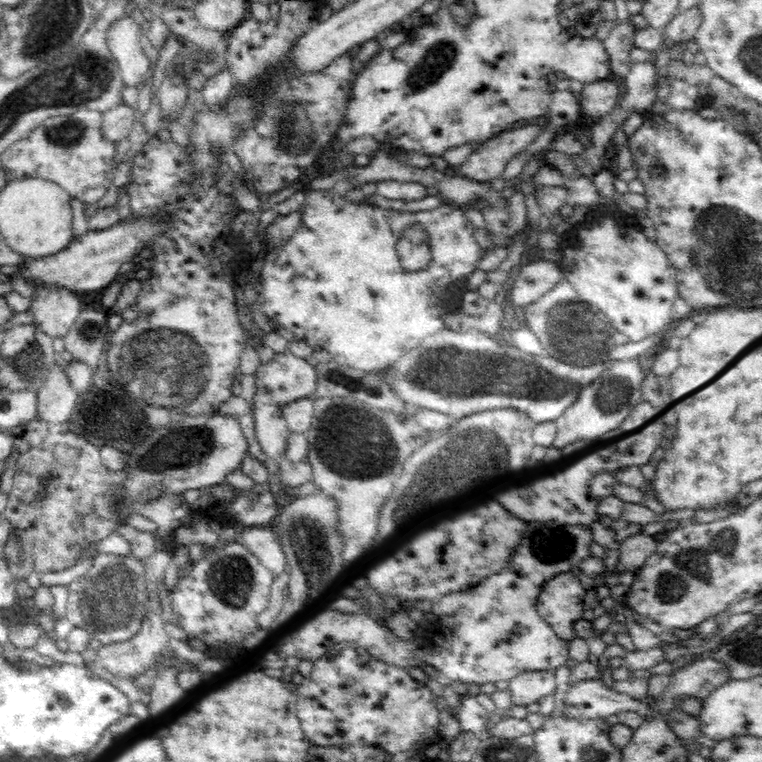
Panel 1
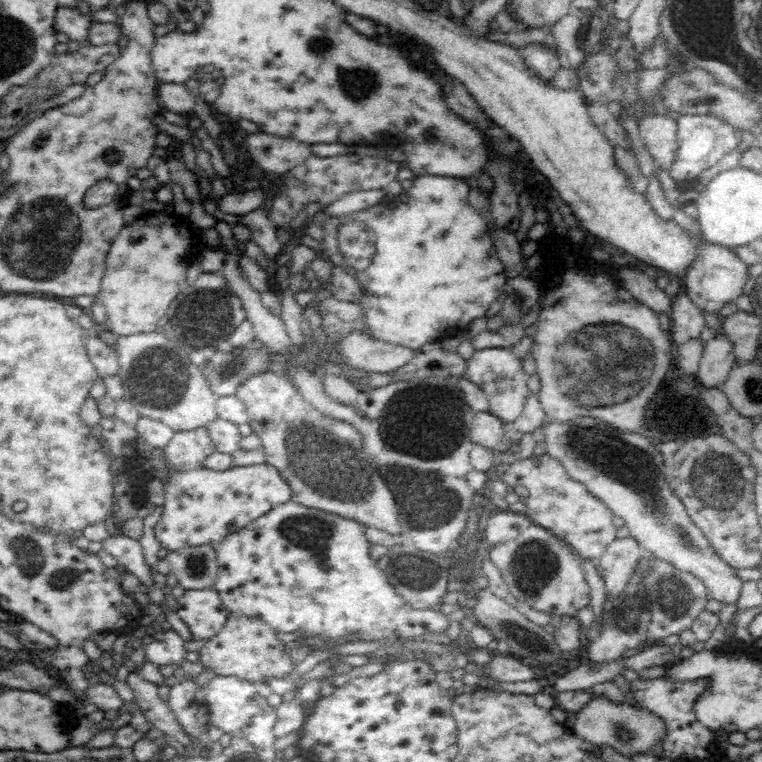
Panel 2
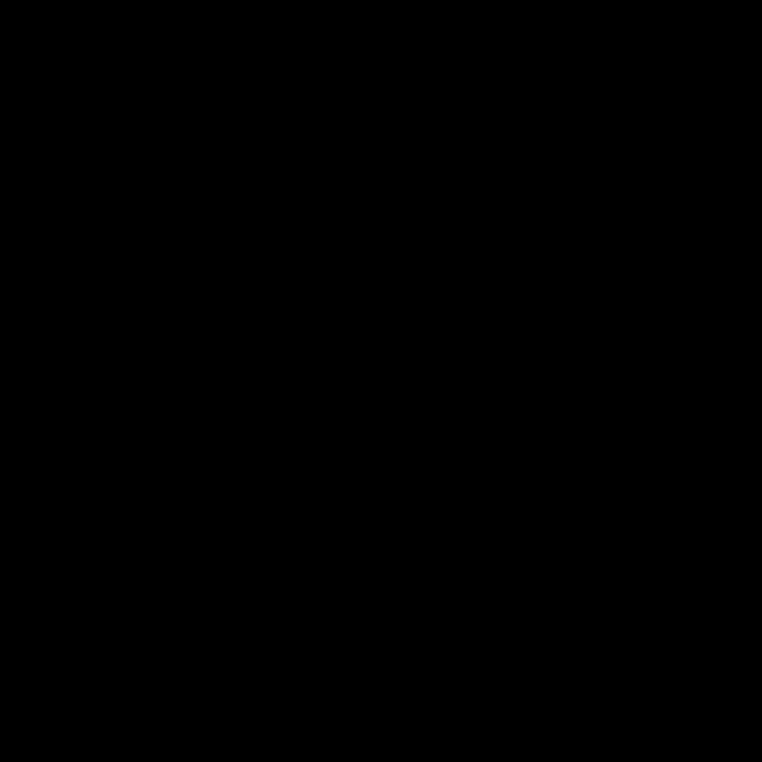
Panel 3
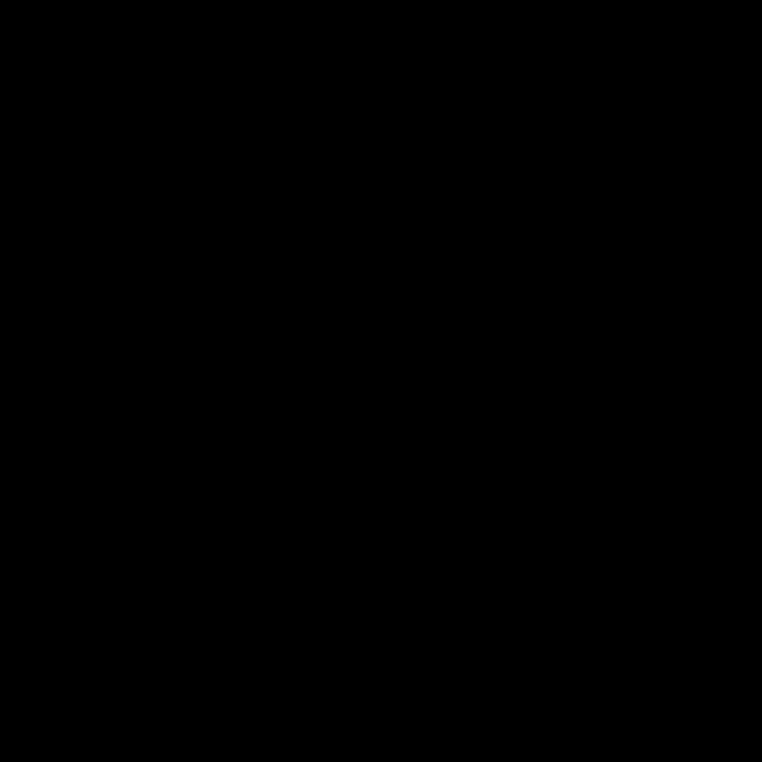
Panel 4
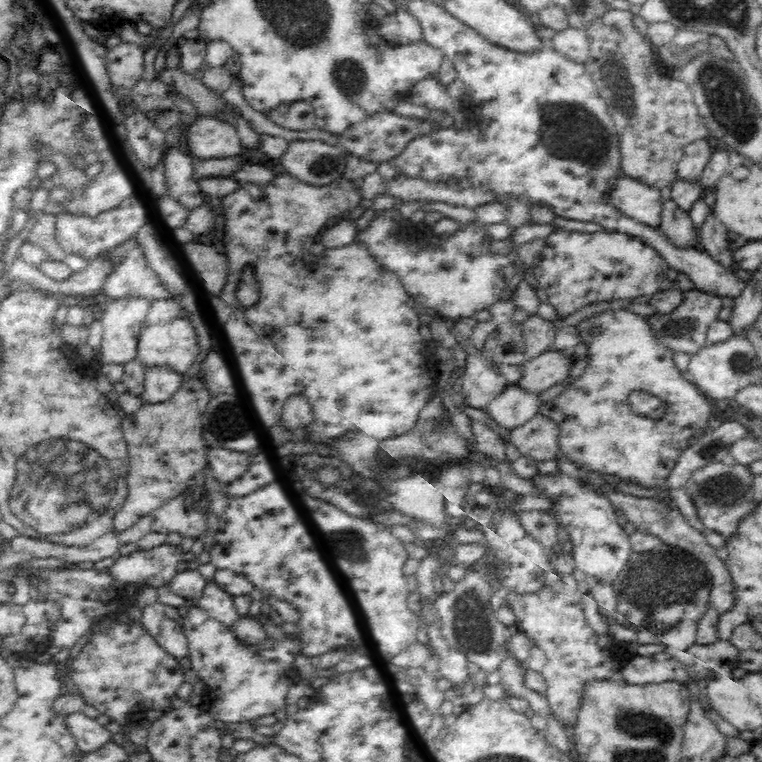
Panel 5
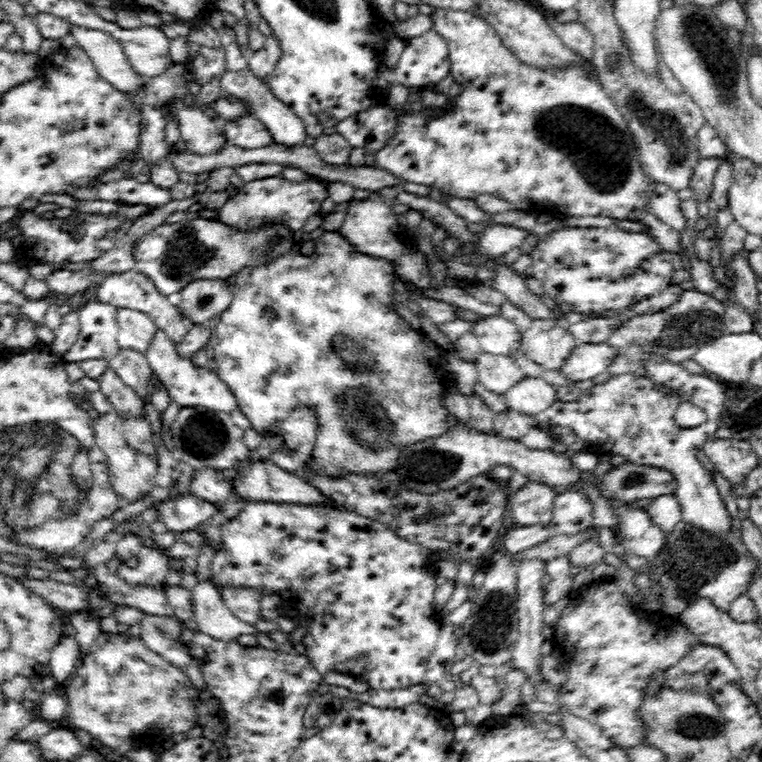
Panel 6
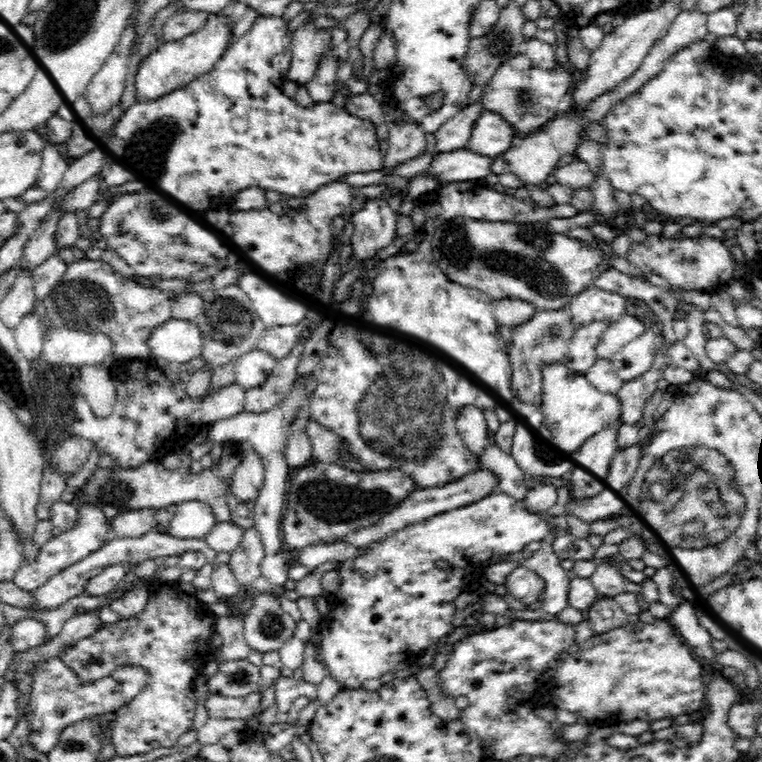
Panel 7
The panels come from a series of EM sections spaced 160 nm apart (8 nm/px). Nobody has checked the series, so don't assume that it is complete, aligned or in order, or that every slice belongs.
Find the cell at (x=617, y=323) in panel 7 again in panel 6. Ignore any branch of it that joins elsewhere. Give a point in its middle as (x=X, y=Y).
(x=135, y=329)

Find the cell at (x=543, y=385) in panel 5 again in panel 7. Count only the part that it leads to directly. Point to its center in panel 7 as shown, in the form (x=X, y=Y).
(x=174, y=341)

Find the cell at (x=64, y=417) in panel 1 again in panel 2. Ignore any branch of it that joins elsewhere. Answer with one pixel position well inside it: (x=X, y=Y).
(x=717, y=359)

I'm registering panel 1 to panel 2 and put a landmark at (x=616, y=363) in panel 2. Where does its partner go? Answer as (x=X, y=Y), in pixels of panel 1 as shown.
(x=149, y=370)

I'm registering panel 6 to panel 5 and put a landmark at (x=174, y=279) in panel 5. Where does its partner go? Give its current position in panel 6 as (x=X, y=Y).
(x=147, y=284)

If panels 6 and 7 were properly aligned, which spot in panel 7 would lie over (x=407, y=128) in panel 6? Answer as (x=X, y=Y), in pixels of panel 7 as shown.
(x=342, y=124)

